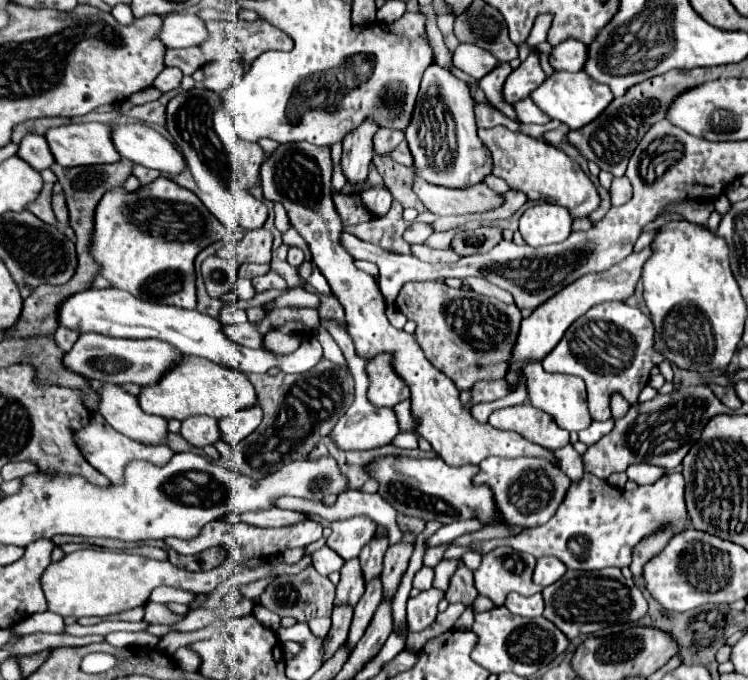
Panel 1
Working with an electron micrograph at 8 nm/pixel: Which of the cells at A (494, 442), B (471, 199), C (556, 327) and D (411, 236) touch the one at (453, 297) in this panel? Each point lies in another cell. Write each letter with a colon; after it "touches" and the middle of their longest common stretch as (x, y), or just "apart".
A: touches (434, 365)
B: apart
C: touches (514, 341)
D: apart

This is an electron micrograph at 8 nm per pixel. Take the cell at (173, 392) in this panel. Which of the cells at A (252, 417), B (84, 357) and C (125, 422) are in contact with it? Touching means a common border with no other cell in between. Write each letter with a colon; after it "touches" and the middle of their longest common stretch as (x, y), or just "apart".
A: touches (241, 410)
B: touches (162, 374)
C: touches (149, 413)

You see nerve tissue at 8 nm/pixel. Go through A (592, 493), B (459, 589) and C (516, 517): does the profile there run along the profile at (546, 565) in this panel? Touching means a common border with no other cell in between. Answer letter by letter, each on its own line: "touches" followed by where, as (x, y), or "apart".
A: touches (555, 558)
B: apart
C: apart

